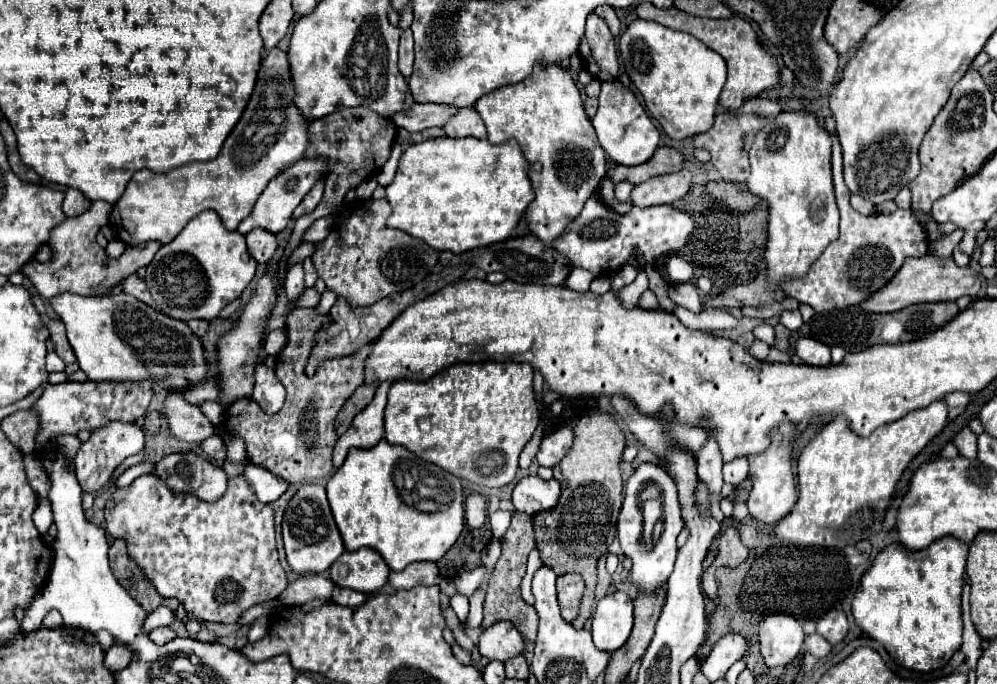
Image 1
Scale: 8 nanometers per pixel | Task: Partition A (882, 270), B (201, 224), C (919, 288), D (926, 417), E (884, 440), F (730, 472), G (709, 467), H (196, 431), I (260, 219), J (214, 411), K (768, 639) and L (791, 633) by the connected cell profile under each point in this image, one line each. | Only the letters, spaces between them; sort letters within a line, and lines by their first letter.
A
B
C
D E
F
G
H
I
J
K L

